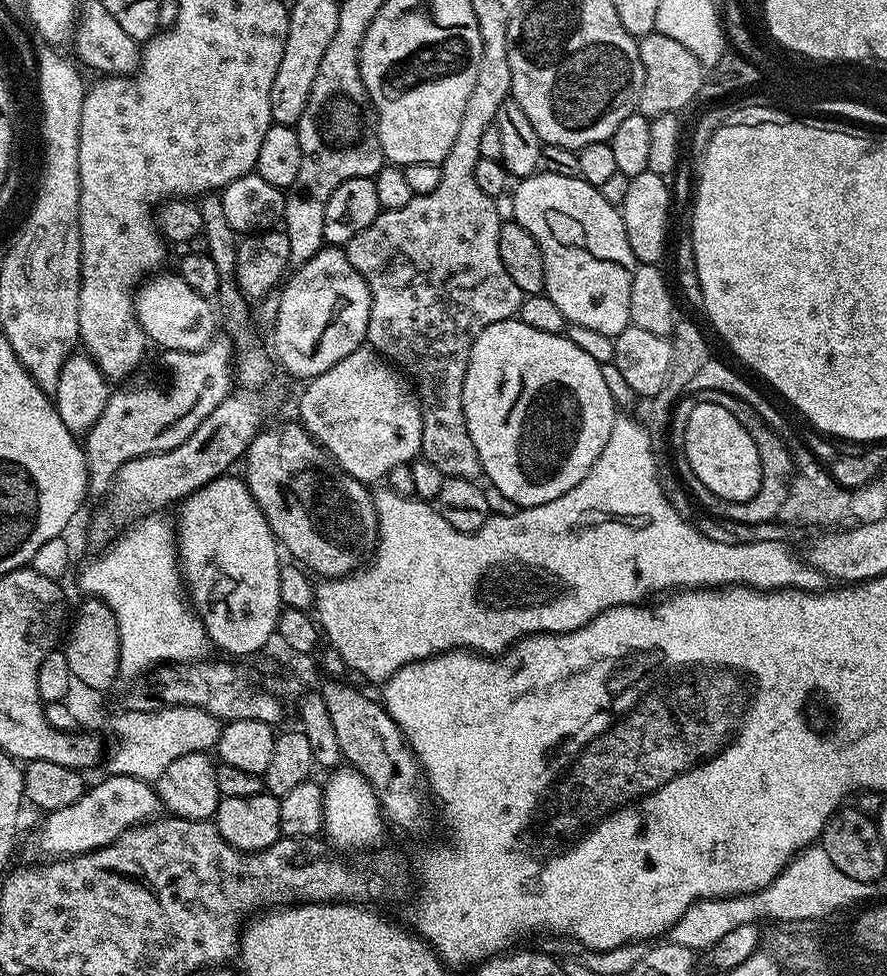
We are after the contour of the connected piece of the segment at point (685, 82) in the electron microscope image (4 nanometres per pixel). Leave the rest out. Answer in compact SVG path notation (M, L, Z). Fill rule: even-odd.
M652 32L649 36L641 36L638 40L638 54L642 58L644 71L644 89L638 109L639 115L646 117L661 116L671 112L683 113L683 108L700 95L700 88L706 79L706 69L674 38L666 38L666 34Z

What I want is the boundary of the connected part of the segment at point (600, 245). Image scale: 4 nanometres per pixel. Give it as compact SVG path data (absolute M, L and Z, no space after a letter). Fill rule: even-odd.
M541 170L535 176L525 176L511 193L511 219L534 234L534 242L542 250L542 262L546 270L544 292L562 310L569 325L577 324L588 332L615 338L630 327L630 286L638 261L631 252L626 226L617 205L606 202L598 188L587 184L580 177L562 177L561 174Z

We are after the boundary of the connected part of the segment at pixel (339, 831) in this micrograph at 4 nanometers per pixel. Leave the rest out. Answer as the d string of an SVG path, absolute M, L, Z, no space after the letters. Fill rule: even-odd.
M351 766L337 767L329 776L332 777L326 782L323 781L322 784L324 790L323 835L328 843L337 850L348 850L344 848L368 850L379 845L386 820L382 815L380 802L376 799L376 791L372 789L370 782Z

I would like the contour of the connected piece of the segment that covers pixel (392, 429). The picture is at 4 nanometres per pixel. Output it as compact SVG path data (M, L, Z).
M361 346L353 350L350 354L346 354L346 358L342 358L342 362L338 362L334 366L330 366L330 370L326 370L326 374L315 376L312 380L307 381L303 385L304 393L300 396L300 416L299 423L304 425L304 429L314 437L315 440L327 450L328 455L335 460L336 465L346 474L350 474L356 480L365 482L373 482L372 480L383 481L389 474L390 470L394 470L394 466L402 466L403 464L411 464L413 460L421 455L420 447L422 446L422 414L420 413L420 397L414 391L413 385L389 361L385 360L375 348L371 346Z

